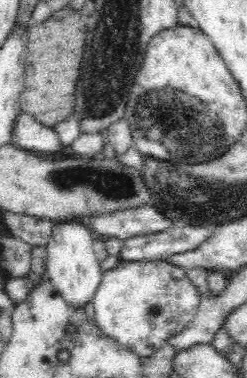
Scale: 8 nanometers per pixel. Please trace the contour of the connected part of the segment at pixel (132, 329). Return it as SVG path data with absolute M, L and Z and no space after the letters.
M122 260L117 267L103 272L101 281L90 300L94 305L98 331L129 348L131 352L149 357L163 347L171 336L191 323L200 302L200 293L187 279L186 270L183 267L175 267L166 260L155 262Z

